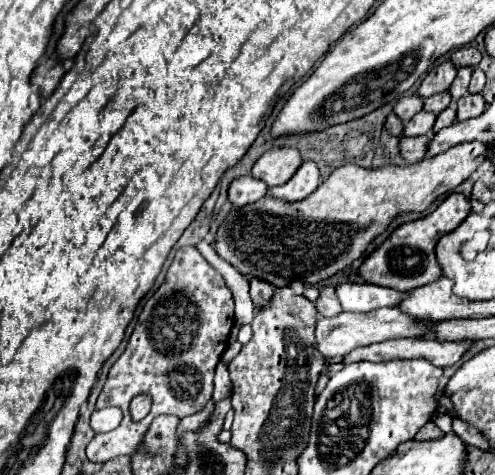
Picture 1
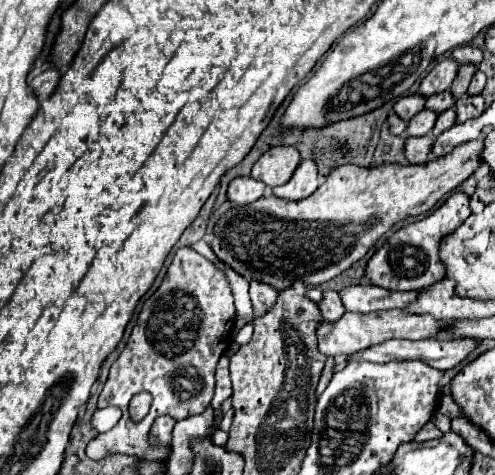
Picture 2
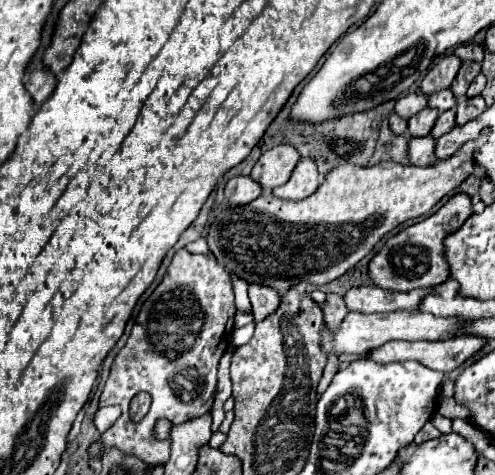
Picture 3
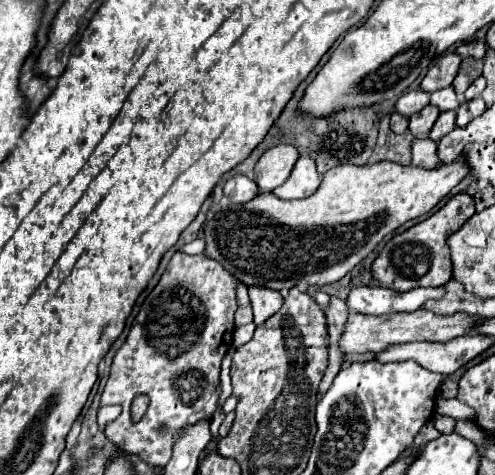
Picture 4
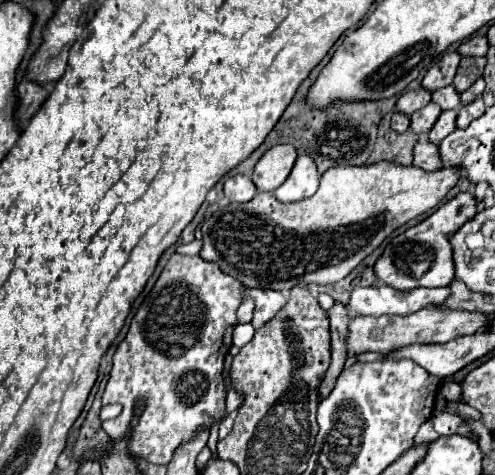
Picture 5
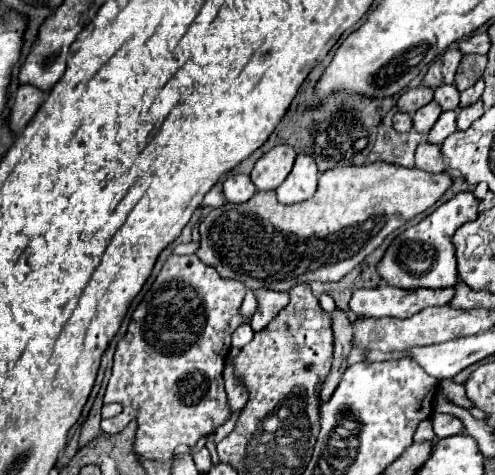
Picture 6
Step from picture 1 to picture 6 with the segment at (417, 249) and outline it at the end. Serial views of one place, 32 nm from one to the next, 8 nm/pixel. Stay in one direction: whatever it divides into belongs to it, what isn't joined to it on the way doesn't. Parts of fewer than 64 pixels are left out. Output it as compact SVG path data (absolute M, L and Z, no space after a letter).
M460 192L452 200L438 206L430 216L420 224L410 226L406 232L396 236L382 260L378 262L380 278L396 288L414 290L414 288L448 288L456 284L456 258L452 236L454 232L478 216L478 200L472 192Z

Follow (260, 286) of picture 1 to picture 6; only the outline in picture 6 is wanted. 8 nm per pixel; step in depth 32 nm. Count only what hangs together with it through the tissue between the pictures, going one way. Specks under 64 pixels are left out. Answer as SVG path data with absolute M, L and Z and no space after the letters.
M254 290L254 296L258 302L258 308L250 320L250 326L254 332L258 332L288 304L288 294L272 292L272 290Z

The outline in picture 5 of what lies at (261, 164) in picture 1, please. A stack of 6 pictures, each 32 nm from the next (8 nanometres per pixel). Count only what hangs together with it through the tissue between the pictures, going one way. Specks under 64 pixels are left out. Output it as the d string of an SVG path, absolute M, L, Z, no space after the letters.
M280 144L266 150L264 156L258 160L252 174L252 180L258 192L272 192L280 184L284 184L284 180L292 172L296 158L298 158L296 148L292 148L290 144Z

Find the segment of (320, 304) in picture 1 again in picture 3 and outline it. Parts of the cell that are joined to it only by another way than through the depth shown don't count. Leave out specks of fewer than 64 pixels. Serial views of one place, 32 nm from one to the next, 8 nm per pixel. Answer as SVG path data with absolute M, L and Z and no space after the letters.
M326 294L326 302L322 304L324 322L328 328L336 330L336 326L342 322L342 318L348 314L344 300L338 294Z

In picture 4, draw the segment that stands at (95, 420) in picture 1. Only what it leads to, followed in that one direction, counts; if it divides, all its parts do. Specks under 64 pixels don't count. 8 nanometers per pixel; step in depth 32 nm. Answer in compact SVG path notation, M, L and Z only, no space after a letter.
M102 406L98 410L98 426L100 426L100 430L104 430L106 424L114 422L120 416L120 410L122 410L120 406Z

